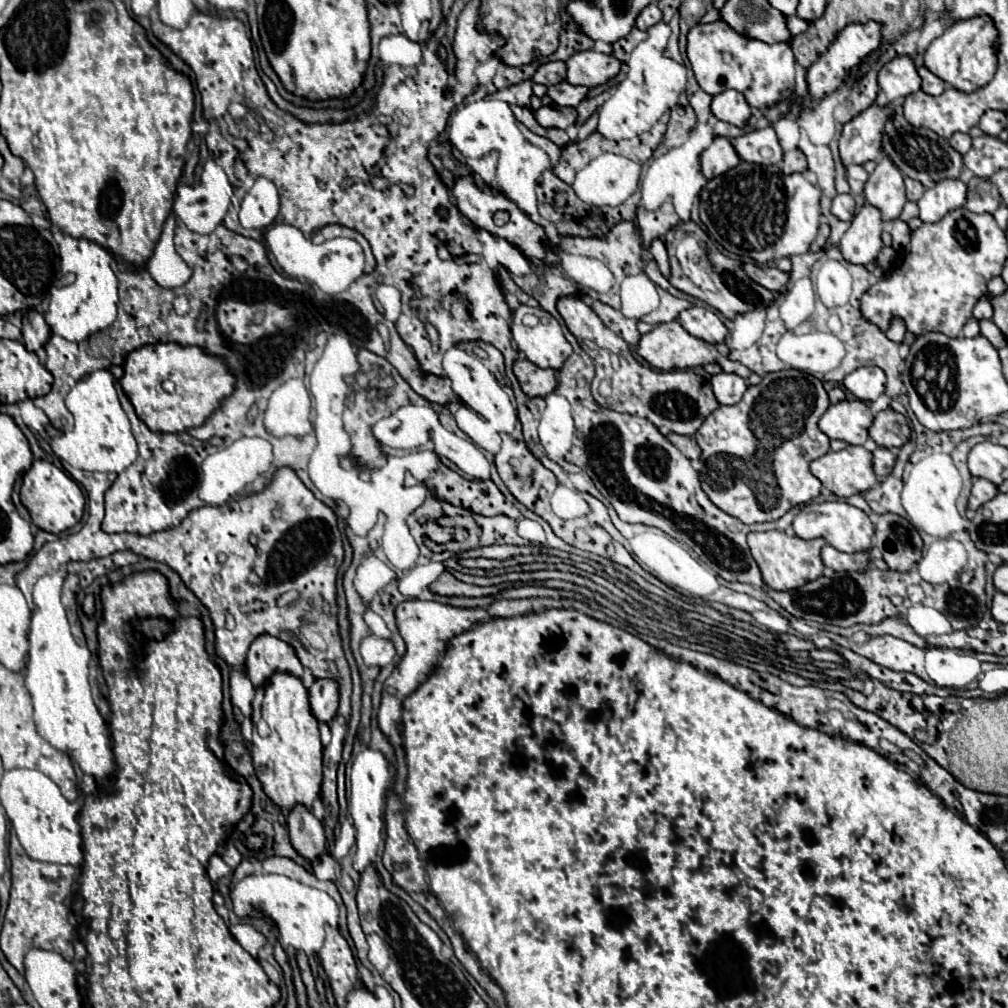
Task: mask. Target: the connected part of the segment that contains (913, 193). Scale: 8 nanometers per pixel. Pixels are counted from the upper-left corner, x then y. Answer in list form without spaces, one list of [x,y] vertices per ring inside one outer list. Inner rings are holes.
[[[906,178],[906,196],[908,196],[908,200],[916,202],[916,200],[922,198],[922,194],[924,194],[924,186],[914,178]]]

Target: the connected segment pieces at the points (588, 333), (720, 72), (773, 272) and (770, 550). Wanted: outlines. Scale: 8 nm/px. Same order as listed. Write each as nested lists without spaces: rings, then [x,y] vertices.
[[[560,298],[558,310],[568,326],[568,330],[578,338],[580,346],[596,362],[596,376],[592,380],[592,396],[602,408],[616,412],[626,412],[632,416],[642,416],[650,420],[656,428],[668,432],[694,436],[702,426],[706,416],[710,416],[720,402],[716,400],[712,386],[706,378],[698,376],[694,370],[672,370],[660,372],[650,366],[642,366],[630,352],[628,344],[608,330],[596,312],[586,306],[580,298]]]
[[[726,22],[696,24],[688,32],[686,56],[694,70],[696,82],[708,94],[720,94],[728,88],[744,94],[752,108],[768,110],[770,106],[786,100],[794,90],[796,60],[788,44],[766,44],[732,30]]]
[[[744,264],[744,270],[746,274],[762,284],[764,288],[772,290],[772,292],[782,292],[790,280],[790,274],[788,272],[782,272],[778,270],[776,266],[758,266],[758,264]]]
[[[778,530],[748,534],[748,546],[760,566],[762,578],[774,590],[794,590],[794,588],[804,586],[806,582],[820,578],[824,570],[824,564],[820,560],[820,550],[824,544],[826,544],[824,538],[802,540],[796,536],[786,536],[784,532],[778,532]]]

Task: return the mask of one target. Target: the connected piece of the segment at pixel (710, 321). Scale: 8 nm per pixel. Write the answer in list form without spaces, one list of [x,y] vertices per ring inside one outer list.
[[[698,306],[682,310],[678,316],[678,322],[684,326],[686,332],[690,332],[692,336],[706,340],[710,344],[724,342],[724,338],[728,334],[726,326],[720,322],[720,318],[712,310],[698,308]]]

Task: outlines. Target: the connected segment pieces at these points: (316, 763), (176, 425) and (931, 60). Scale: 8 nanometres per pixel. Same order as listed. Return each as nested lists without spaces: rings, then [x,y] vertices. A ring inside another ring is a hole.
[[[274,674],[260,690],[256,690],[252,708],[254,726],[260,720],[270,726],[268,736],[262,738],[260,734],[254,734],[252,740],[252,764],[266,796],[280,810],[292,810],[296,804],[312,808],[314,800],[320,796],[322,784],[322,744],[318,722],[308,710],[306,686],[290,674]]]
[[[172,342],[132,350],[126,356],[122,368],[124,376],[120,378],[120,386],[132,402],[138,418],[152,432],[176,434],[184,432],[186,428],[204,424],[204,418],[216,410],[224,394],[232,394],[234,386],[234,378],[228,374],[222,358],[208,358],[208,354],[196,346],[176,346]],[[166,378],[176,384],[174,392],[164,392],[162,382]]]
[[[988,16],[956,20],[924,52],[924,66],[940,76],[948,86],[974,92],[986,86],[998,68],[998,30]]]

